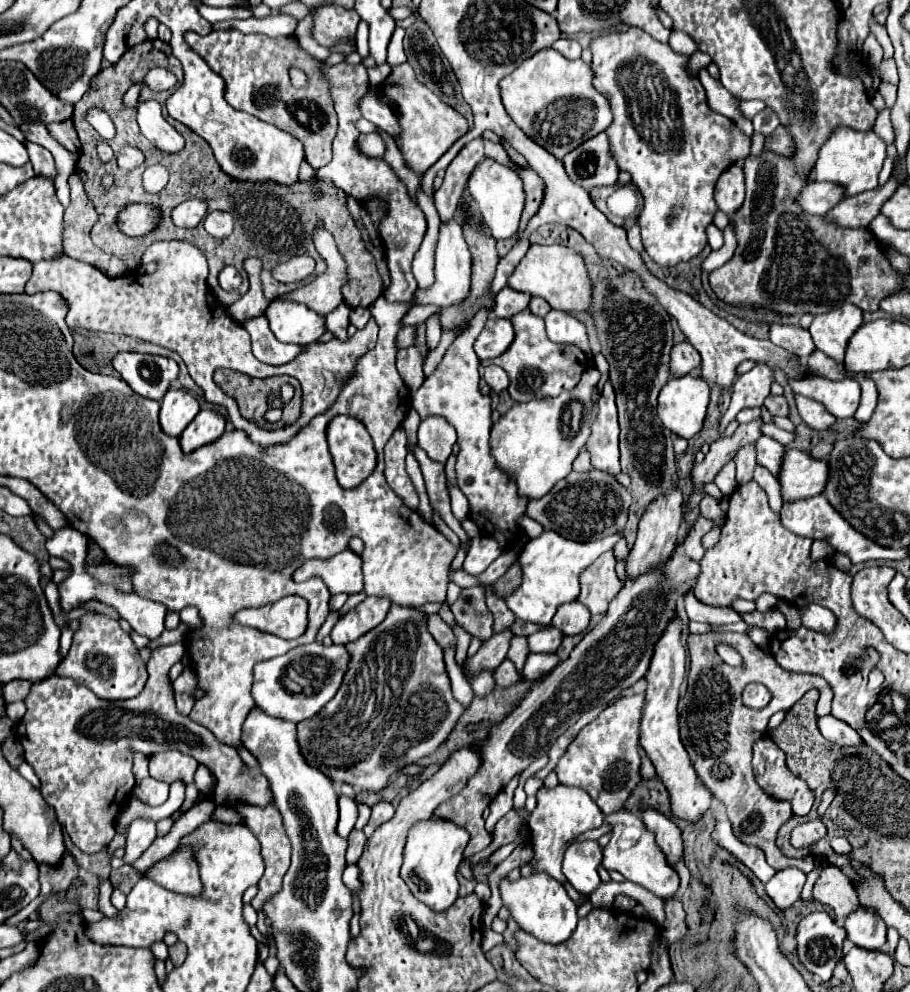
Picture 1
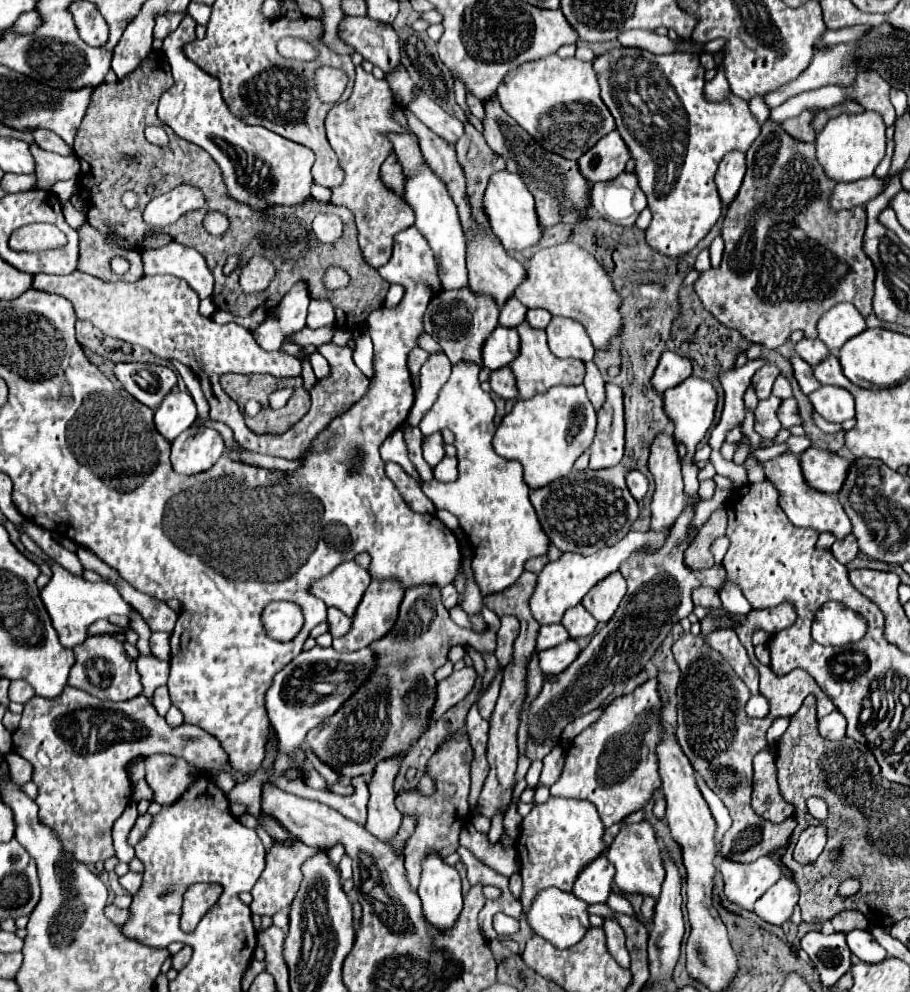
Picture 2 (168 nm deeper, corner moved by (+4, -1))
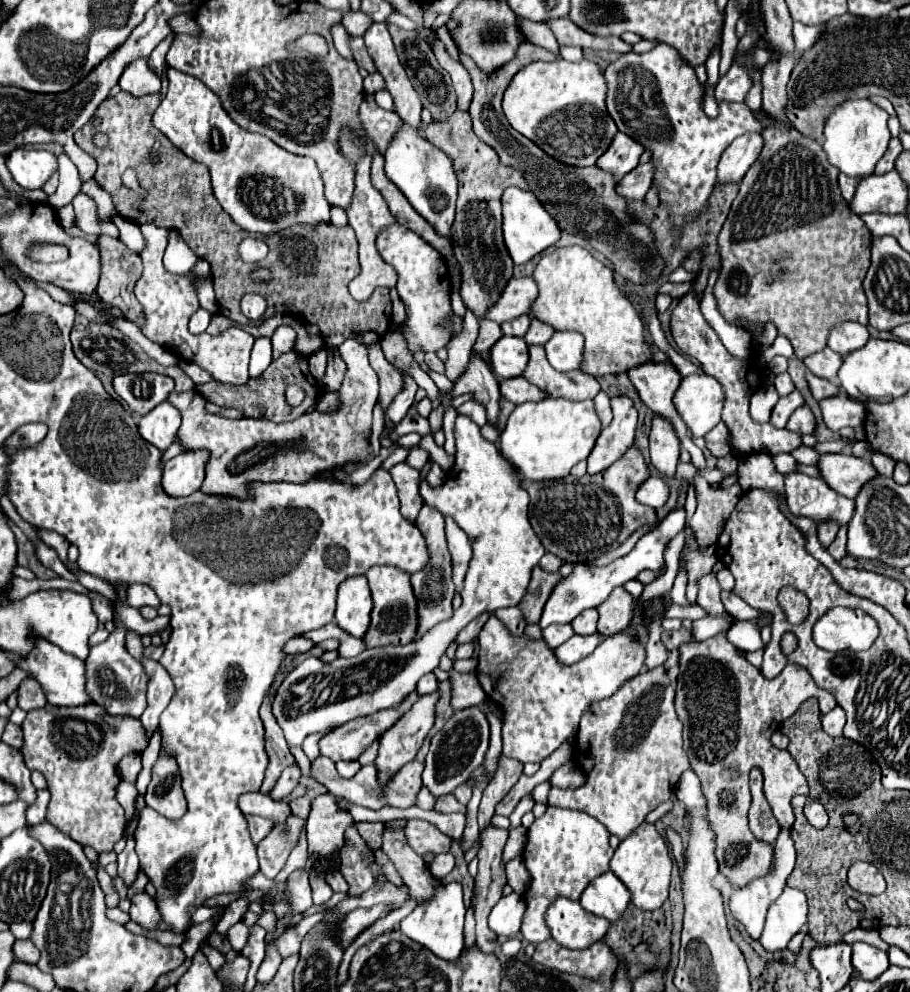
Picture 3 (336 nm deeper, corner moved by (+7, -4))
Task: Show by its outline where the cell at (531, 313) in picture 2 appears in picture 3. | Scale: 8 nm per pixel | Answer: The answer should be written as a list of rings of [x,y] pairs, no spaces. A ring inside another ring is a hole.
[[[532,319],[532,325],[524,337],[524,341],[528,345],[546,345],[550,341],[550,337],[554,335],[554,329],[538,319]]]

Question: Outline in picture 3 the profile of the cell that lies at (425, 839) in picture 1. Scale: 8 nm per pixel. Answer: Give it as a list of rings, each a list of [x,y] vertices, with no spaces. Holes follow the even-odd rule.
[[[448,883],[438,887],[434,899],[422,903],[408,917],[404,917],[400,923],[400,931],[444,961],[456,961],[464,951],[464,915],[466,907],[462,901],[462,887],[458,883]]]

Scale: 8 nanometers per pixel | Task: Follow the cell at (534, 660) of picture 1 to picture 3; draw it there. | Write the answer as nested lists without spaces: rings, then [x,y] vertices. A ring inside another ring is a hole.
[[[600,633],[594,635],[574,635],[570,641],[566,641],[564,645],[560,645],[558,649],[554,649],[558,661],[570,665],[570,663],[578,663],[580,659],[588,657],[600,643]]]

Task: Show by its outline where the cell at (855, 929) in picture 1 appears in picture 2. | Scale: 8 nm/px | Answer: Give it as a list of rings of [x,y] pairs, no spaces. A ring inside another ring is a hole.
[[[867,930],[847,932],[847,946],[859,960],[869,962],[869,964],[877,964],[887,958],[887,952],[875,942],[871,932],[867,932]]]

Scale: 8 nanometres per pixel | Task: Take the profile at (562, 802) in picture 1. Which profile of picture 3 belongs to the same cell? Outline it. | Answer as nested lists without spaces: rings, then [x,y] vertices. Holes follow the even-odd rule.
[[[548,807],[544,817],[534,821],[534,825],[528,829],[524,847],[524,861],[532,881],[524,893],[528,907],[520,931],[528,943],[542,943],[552,937],[550,929],[546,927],[544,915],[558,897],[580,901],[580,895],[586,885],[598,875],[610,871],[608,863],[612,859],[614,849],[610,847],[608,839],[610,833],[600,821],[572,809]]]

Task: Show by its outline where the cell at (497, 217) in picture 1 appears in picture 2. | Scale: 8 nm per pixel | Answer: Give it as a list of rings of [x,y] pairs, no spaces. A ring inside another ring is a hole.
[[[507,170],[495,172],[487,182],[487,190],[483,194],[481,206],[493,234],[501,240],[505,250],[523,250],[523,248],[533,246],[539,240],[541,230],[535,216],[535,200],[517,174],[511,174]]]

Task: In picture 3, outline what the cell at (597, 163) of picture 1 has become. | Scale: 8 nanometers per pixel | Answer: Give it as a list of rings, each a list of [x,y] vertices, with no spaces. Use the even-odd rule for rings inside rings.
[[[618,131],[610,149],[598,159],[596,165],[622,179],[626,173],[630,173],[640,163],[642,153],[644,153],[644,147],[636,139]]]

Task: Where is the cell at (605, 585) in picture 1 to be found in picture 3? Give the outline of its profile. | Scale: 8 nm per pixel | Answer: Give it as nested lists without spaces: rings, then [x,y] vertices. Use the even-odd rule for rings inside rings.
[[[622,587],[614,589],[614,593],[598,607],[598,613],[600,613],[598,631],[606,637],[616,635],[628,629],[634,613],[634,599]]]

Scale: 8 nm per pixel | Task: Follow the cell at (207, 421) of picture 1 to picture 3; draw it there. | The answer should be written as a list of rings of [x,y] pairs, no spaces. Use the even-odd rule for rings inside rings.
[[[182,453],[166,461],[162,489],[170,497],[186,497],[202,487],[206,453]]]

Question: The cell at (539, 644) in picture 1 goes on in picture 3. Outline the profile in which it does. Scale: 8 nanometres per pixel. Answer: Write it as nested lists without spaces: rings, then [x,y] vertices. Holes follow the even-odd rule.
[[[548,625],[546,629],[542,629],[542,637],[546,639],[546,643],[550,645],[550,649],[560,647],[564,641],[568,641],[574,635],[572,625]]]

